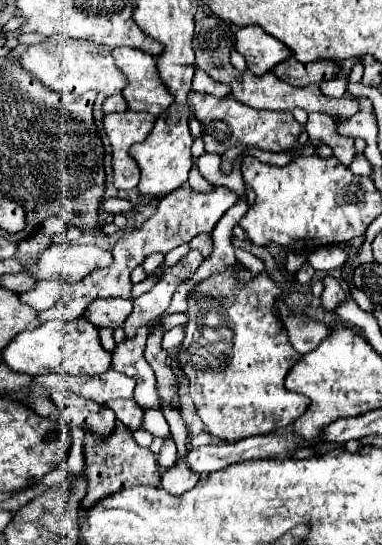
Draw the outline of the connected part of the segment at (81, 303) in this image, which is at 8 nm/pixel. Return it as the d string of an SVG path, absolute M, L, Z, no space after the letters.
M182 186L180 190L174 190L172 194L166 194L158 208L156 214L152 218L148 218L140 230L134 230L132 234L124 234L114 250L114 262L112 266L104 268L104 270L94 270L88 278L88 282L80 282L80 284L66 284L64 286L64 296L48 310L38 312L38 320L40 322L48 322L48 320L62 320L62 322L70 322L80 318L88 304L94 298L108 298L108 296L122 296L128 298L130 290L132 290L132 282L130 282L130 272L140 266L146 256L154 254L154 252L162 252L168 254L172 248L180 246L180 244L188 244L196 234L210 234L216 226L216 222L224 216L224 212L228 208L232 208L238 202L238 196L224 188L224 186L216 186L216 190L212 194L202 194L202 192L194 192L188 186Z

